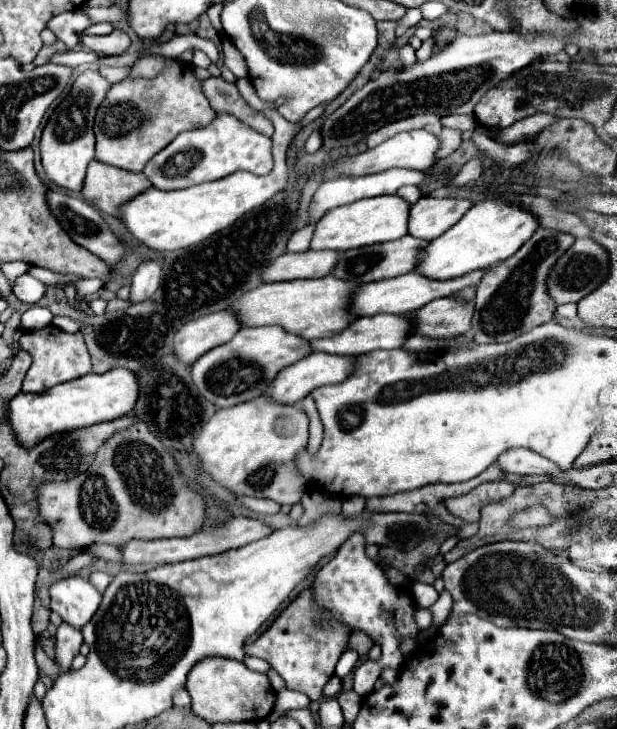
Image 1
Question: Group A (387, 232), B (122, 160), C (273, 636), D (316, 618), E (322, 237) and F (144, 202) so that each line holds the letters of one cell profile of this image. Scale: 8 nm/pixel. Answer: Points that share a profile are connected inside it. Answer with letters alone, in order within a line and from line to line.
A E
B
C D
F

